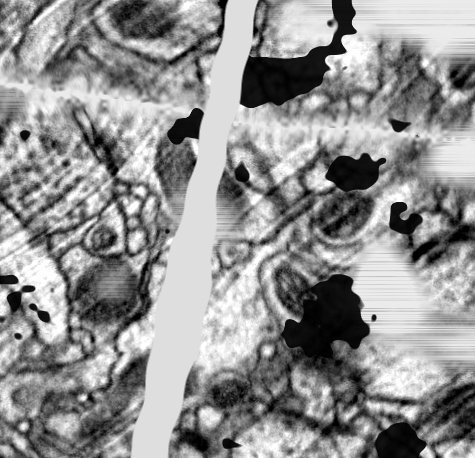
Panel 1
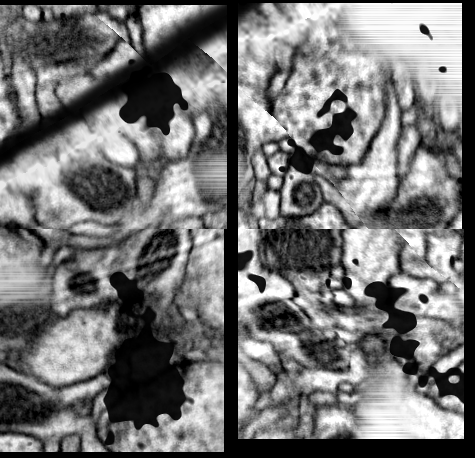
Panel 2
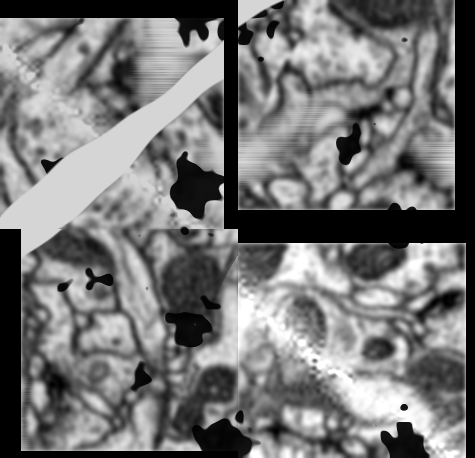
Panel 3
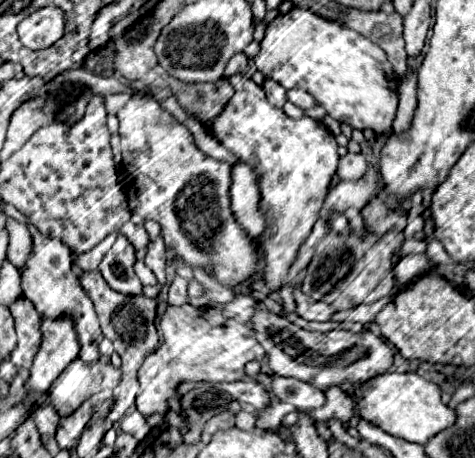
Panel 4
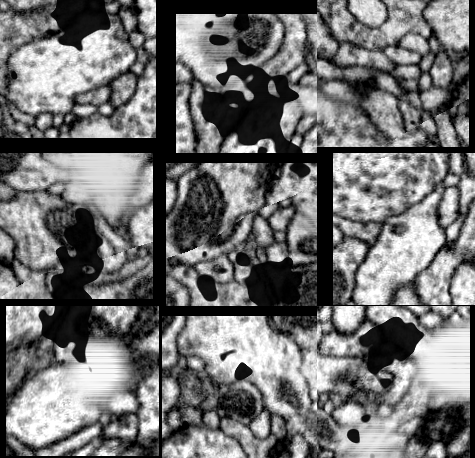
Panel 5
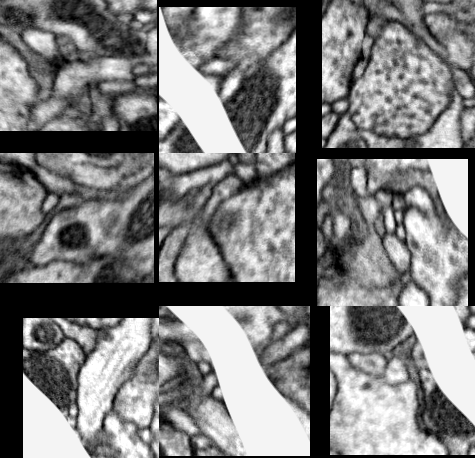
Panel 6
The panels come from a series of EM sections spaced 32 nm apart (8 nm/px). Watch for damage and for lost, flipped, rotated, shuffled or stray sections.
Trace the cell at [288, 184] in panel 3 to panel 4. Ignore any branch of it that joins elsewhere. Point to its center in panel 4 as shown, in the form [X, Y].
[244, 204]

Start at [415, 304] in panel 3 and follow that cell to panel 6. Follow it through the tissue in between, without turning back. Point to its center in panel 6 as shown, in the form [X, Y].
[59, 185]

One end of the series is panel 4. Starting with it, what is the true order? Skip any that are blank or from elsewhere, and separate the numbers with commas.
4, 5, 1, 6, 2, 3

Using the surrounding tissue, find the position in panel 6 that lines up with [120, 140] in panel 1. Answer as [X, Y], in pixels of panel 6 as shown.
[342, 59]

